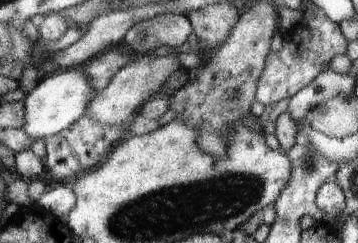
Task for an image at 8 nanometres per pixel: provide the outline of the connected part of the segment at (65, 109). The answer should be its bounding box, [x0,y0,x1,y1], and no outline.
[22,67,95,140]

